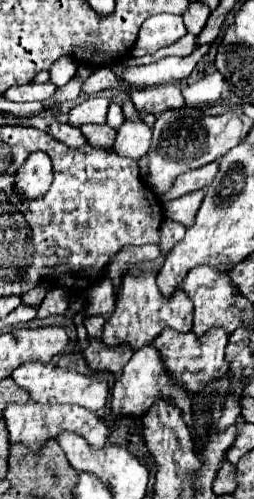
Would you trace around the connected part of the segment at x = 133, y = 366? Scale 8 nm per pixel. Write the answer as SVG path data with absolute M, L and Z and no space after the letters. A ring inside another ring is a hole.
M153 343L137 349L133 353L133 357L129 359L129 363L123 367L123 373L115 379L115 385L113 385L113 391L111 391L111 409L113 409L115 415L135 417L135 415L143 415L157 397L169 397L183 411L183 419L191 429L193 419L191 419L189 391L179 387L179 383L173 377L169 377L169 371L165 371L163 367L165 367L163 359L159 357L159 351L153 347Z

